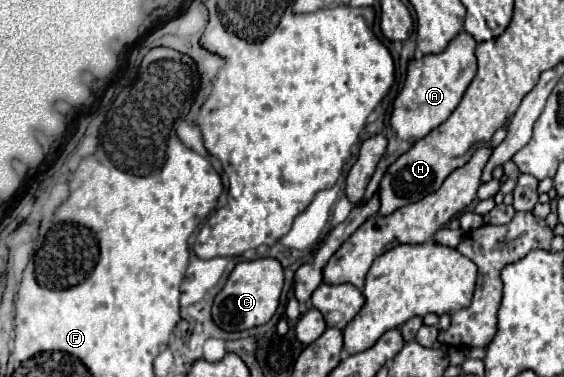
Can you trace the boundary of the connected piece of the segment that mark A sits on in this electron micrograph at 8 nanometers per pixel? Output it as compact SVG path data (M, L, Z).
M460 32L444 52L440 54L426 54L420 60L412 60L408 66L408 76L402 92L394 100L394 110L390 116L390 126L388 126L388 150L386 156L382 156L368 188L366 188L366 198L368 200L380 186L380 180L386 172L386 168L396 162L404 152L408 152L416 140L424 138L430 130L438 128L460 104L468 84L476 76L476 40L468 32Z

